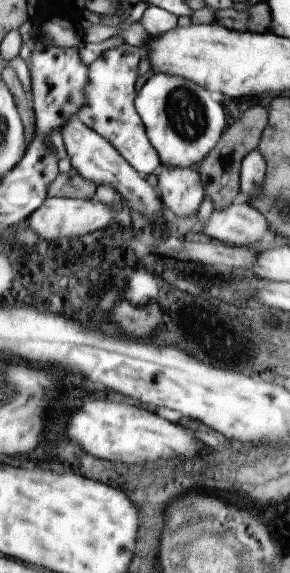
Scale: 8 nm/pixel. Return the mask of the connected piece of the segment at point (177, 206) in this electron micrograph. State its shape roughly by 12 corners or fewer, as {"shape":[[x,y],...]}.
{"shape":[[159,164],[161,203],[176,218],[197,216],[203,190],[195,167]]}

